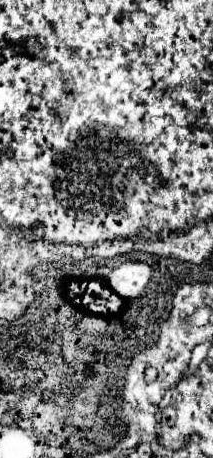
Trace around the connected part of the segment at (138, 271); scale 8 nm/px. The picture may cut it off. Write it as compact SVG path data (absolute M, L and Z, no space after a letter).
M127 262L117 266L109 276L107 282L121 298L137 298L145 294L149 282L153 278L153 268L145 262Z

